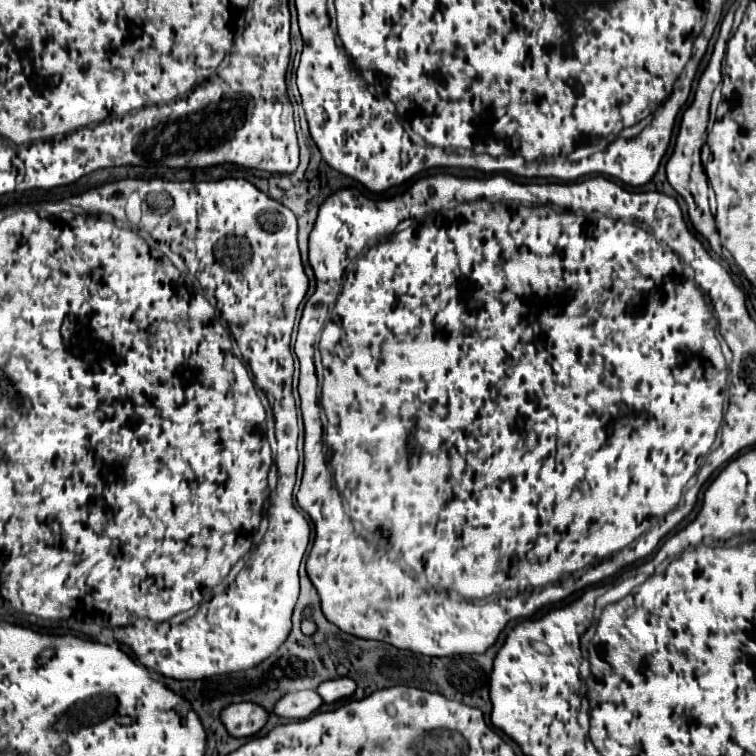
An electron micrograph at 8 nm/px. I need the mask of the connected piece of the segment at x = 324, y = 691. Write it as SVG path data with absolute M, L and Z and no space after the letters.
M348 678L328 680L328 682L318 686L318 692L320 692L320 696L324 698L326 704L338 702L338 700L346 700L346 698L352 698L352 694L356 692L356 682L348 680Z

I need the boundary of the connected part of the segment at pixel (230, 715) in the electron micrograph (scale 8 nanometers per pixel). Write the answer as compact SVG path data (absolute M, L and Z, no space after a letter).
M252 702L230 704L222 710L222 722L236 738L248 738L260 732L268 722L268 712Z

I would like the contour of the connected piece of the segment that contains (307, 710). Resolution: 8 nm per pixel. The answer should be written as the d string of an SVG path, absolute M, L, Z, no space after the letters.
M306 690L306 692L286 694L284 698L276 702L274 710L278 716L300 720L300 718L308 718L310 714L314 714L322 704L324 704L322 698L314 690Z

